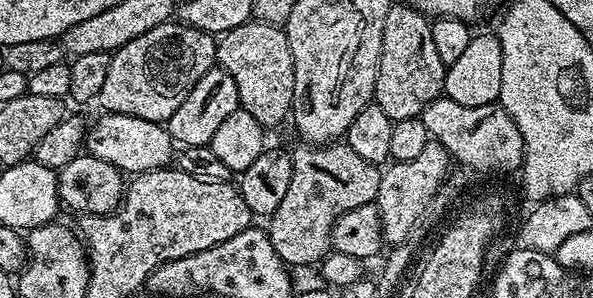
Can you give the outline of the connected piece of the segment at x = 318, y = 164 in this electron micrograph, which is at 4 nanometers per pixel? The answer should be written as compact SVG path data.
M306 142L300 143L299 149L291 152L293 162L293 179L289 182L289 190L281 201L281 206L269 218L271 225L266 225L267 237L273 242L273 248L283 259L284 264L318 265L327 255L331 245L331 231L347 210L357 210L357 206L372 203L379 195L380 165L365 162L346 142L332 142L322 146L312 146Z

